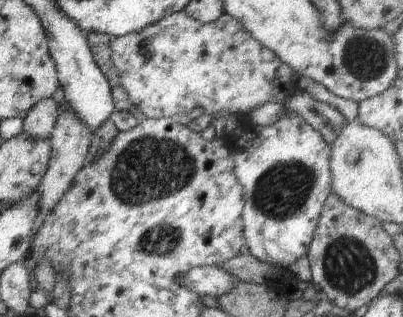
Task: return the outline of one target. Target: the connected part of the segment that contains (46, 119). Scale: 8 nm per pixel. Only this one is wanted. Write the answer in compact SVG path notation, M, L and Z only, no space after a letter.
M52 97L37 101L22 120L23 133L30 134L33 138L49 140L61 109Z

